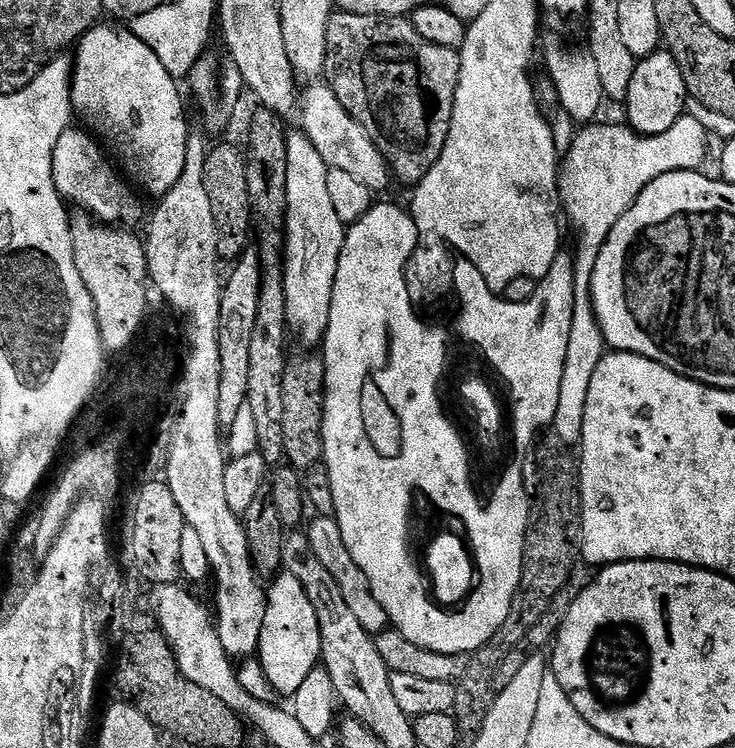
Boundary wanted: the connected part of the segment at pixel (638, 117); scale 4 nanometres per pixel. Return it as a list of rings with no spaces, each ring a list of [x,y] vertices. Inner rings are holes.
[[[657,50],[641,57],[630,80],[629,93],[624,101],[626,122],[642,136],[665,133],[687,111],[688,91],[682,77],[682,70],[674,56],[667,50]]]

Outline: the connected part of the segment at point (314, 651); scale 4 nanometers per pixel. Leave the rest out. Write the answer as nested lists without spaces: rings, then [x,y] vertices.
[[[286,570],[281,571],[271,584],[267,589],[268,609],[266,622],[262,622],[258,659],[262,662],[262,670],[266,670],[266,678],[270,678],[270,686],[274,686],[281,697],[290,698],[298,686],[306,682],[306,674],[313,672],[322,660],[318,614],[314,614],[314,606],[306,590],[302,590],[302,582]]]

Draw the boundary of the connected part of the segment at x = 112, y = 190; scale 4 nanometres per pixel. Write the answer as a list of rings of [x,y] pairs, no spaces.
[[[76,127],[67,128],[62,138],[58,138],[58,142],[52,147],[54,186],[58,194],[69,205],[76,204],[72,206],[81,212],[89,212],[102,224],[136,226],[132,224],[138,223],[140,219],[141,221],[145,219],[144,212],[140,209],[139,198],[141,197],[119,171],[116,173],[112,169],[113,161],[111,159],[108,161],[104,157],[105,149],[101,141],[91,131],[83,127],[80,127],[81,129]]]

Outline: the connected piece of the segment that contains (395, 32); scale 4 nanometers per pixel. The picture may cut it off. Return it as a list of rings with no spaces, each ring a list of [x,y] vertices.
[[[339,10],[333,11],[330,18],[330,26],[326,26],[326,66],[324,67],[323,79],[326,81],[332,93],[342,102],[342,106],[355,120],[366,130],[366,134],[378,146],[382,158],[388,163],[388,169],[392,171],[393,177],[404,184],[415,186],[430,174],[434,162],[442,154],[446,146],[446,138],[450,134],[450,118],[454,110],[454,94],[458,90],[458,78],[460,77],[460,54],[455,48],[438,46],[434,42],[426,42],[418,30],[414,30],[411,19],[402,16],[363,16],[362,14],[350,14]]]

